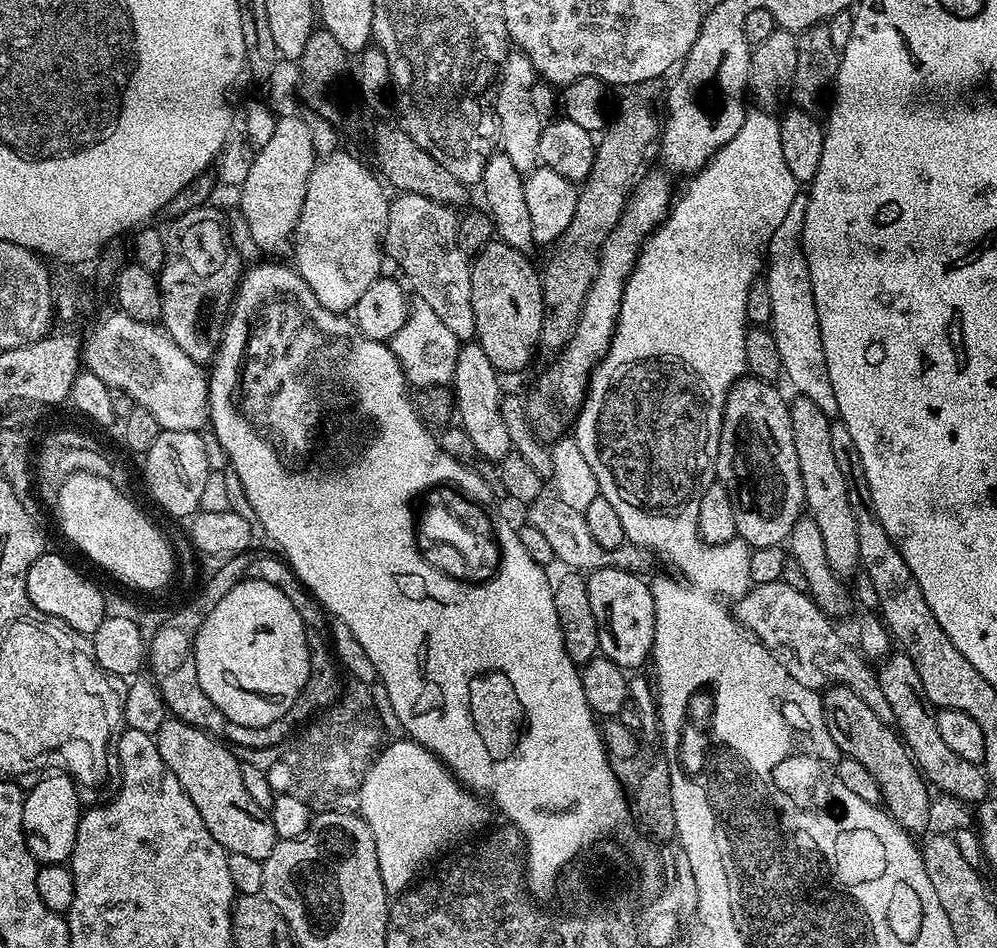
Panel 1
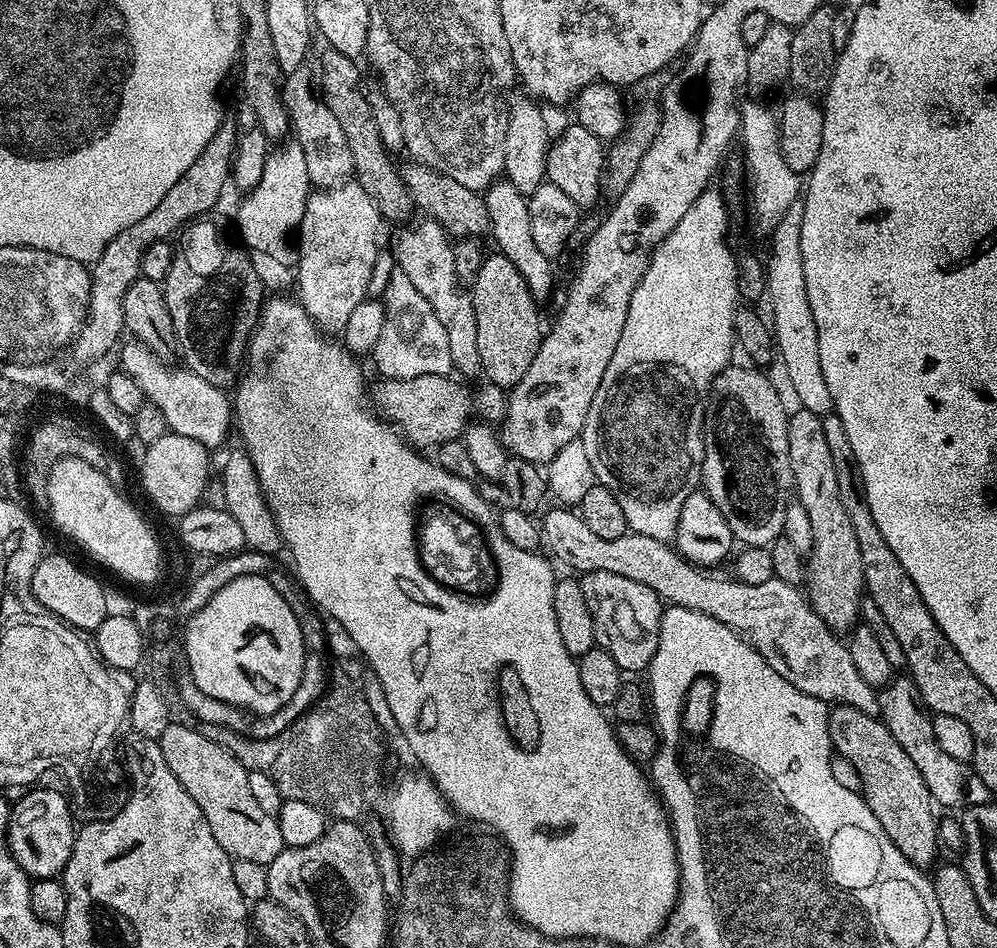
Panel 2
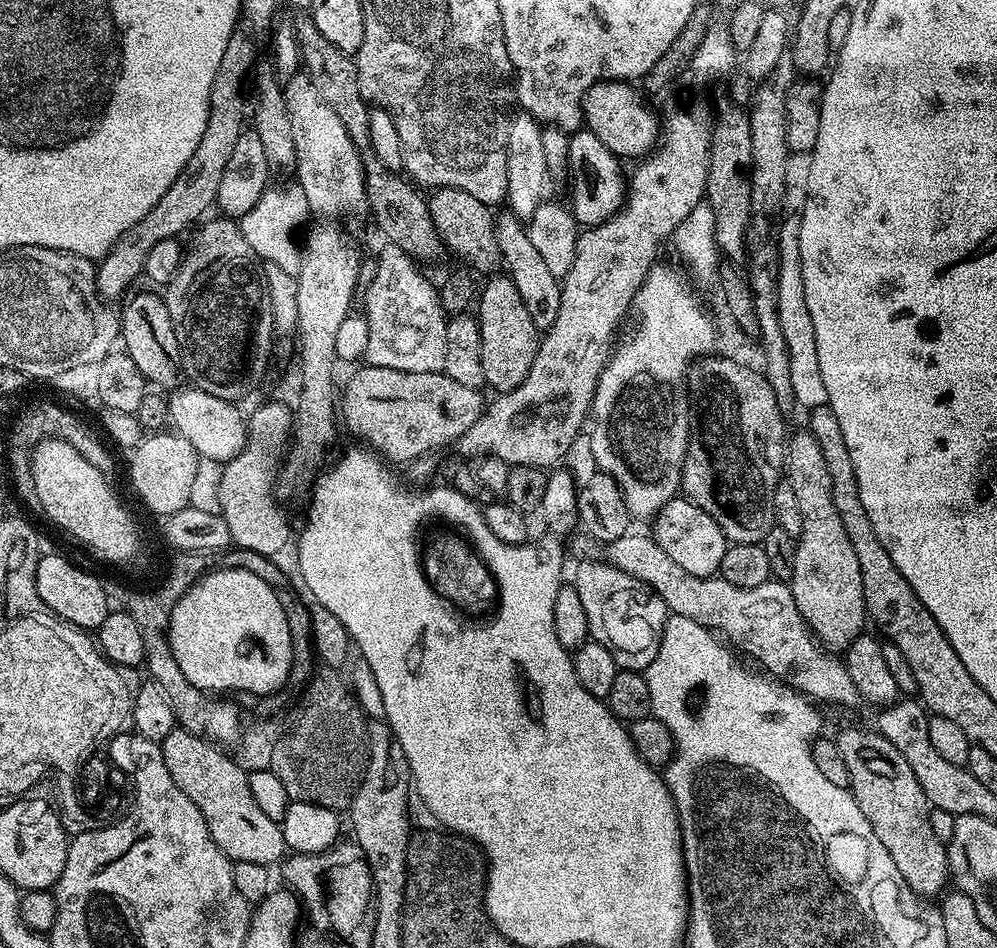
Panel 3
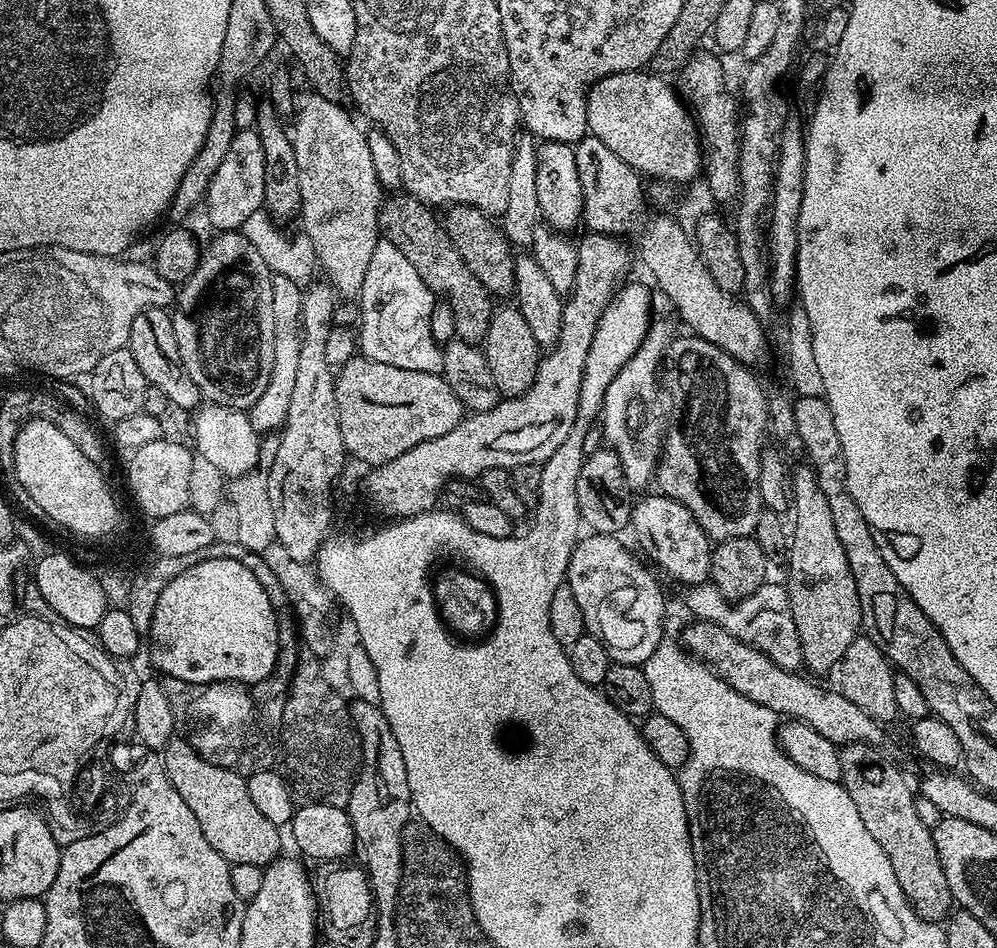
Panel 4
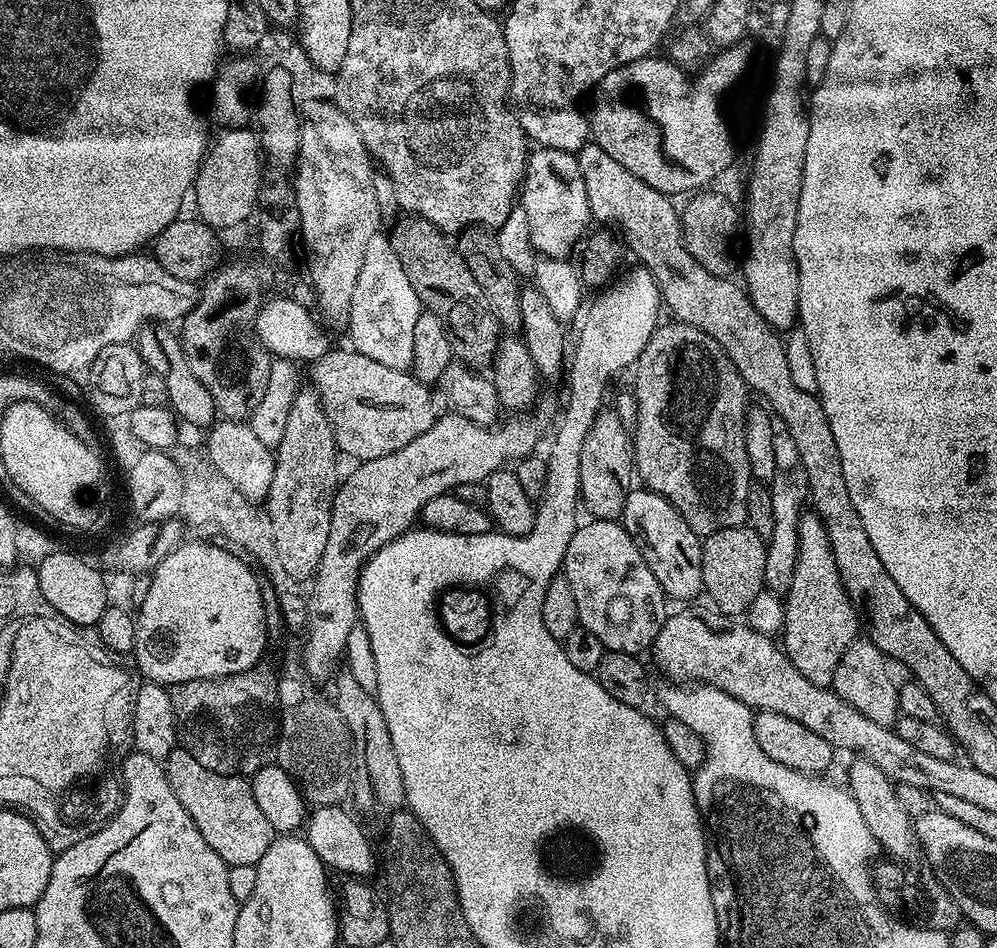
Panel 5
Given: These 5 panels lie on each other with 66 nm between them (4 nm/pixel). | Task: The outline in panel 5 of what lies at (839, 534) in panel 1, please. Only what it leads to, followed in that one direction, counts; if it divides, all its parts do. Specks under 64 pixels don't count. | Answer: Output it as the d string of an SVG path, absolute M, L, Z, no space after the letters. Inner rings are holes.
M804 510L800 513L798 550L800 552L793 568L793 580L784 600L782 647L790 662L794 662L797 670L806 674L806 678L810 678L814 686L826 688L832 683L842 654L858 639L862 621L856 605L852 603L842 584L838 562L834 562L834 554L830 550L826 526L815 511Z

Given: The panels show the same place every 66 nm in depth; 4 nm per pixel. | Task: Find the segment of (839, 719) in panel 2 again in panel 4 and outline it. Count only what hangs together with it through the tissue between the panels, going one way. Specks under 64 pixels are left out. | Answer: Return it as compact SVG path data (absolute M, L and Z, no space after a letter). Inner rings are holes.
M846 744L840 748L840 765L842 766L842 774L840 779L846 790L846 794L850 794L850 802L854 802L858 814L862 817L862 823L865 824L866 830L870 830L870 835L874 837L874 842L878 842L878 846L882 846L882 850L886 854L886 858L890 858L890 866L894 866L894 878L898 878L898 886L902 886L902 894L906 894L908 905L918 914L918 918L922 918L931 924L940 924L947 921L948 917L954 911L954 897L950 890L950 882L946 882L946 870L942 870L942 862L938 858L938 846L934 846L934 838L932 830L926 826L926 822L922 822L922 818L918 818L918 810L916 809L917 793L908 785L908 780L904 777L904 772L887 756L886 753L874 744Z

